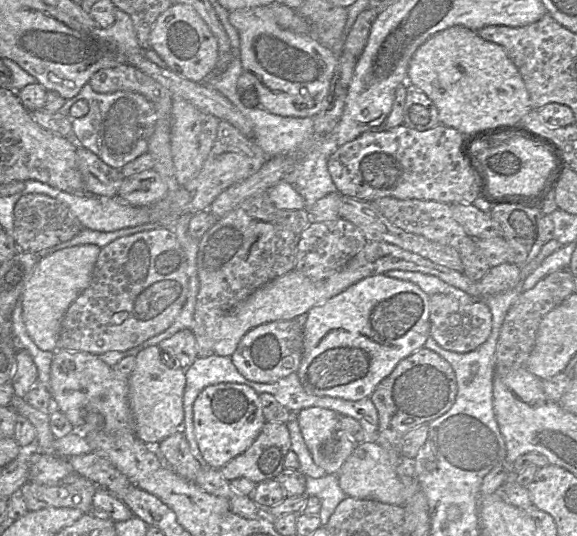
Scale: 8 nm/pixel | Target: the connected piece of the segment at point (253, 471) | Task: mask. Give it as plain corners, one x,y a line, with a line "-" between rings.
267,421
251,446
219,470
228,481
247,478
258,484
265,480
276,479
285,469
285,457
290,450
291,440
287,424

